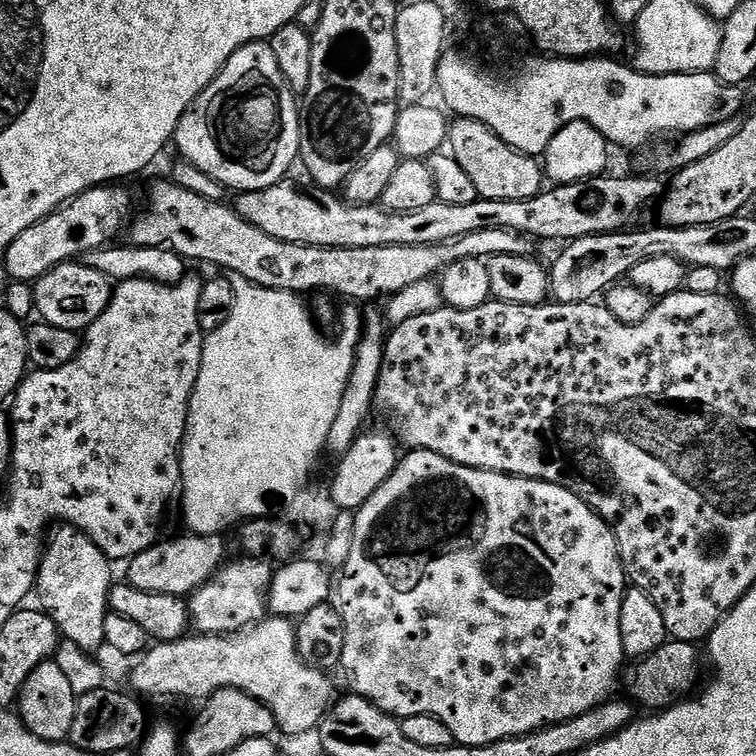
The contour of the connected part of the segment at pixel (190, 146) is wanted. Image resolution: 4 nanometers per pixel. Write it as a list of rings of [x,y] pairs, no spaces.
[[[267,42],[247,44],[228,59],[226,66],[214,78],[214,82],[210,82],[210,86],[206,86],[206,90],[198,97],[195,105],[184,111],[184,116],[176,127],[174,148],[176,144],[177,150],[181,152],[179,155],[183,159],[189,160],[194,166],[198,166],[198,170],[202,170],[202,174],[210,174],[210,178],[214,178],[218,183],[224,185],[225,189],[232,190],[232,188],[236,188],[237,193],[262,190],[281,183],[287,177],[284,175],[291,170],[292,163],[297,163],[300,155],[300,118],[301,113],[298,111],[297,97],[289,88],[288,83],[282,78],[282,70],[278,70],[278,60],[274,58],[274,50],[270,50]]]

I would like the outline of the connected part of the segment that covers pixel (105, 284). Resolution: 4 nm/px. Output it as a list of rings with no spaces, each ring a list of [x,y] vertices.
[[[82,262],[59,264],[41,280],[35,281],[35,315],[50,326],[83,333],[106,310],[112,297],[113,281]]]

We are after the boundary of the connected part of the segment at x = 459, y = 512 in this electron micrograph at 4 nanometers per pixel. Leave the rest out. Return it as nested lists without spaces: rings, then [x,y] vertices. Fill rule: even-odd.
[[[412,450],[404,455],[399,457],[394,474],[390,474],[390,478],[370,494],[368,501],[356,509],[354,546],[350,546],[350,558],[346,558],[342,569],[344,577],[338,580],[338,607],[346,630],[340,663],[342,673],[352,683],[351,691],[388,716],[403,718],[430,714],[438,718],[438,722],[446,722],[446,730],[450,730],[455,743],[471,748],[562,724],[609,699],[620,676],[620,667],[626,664],[619,626],[626,577],[611,526],[593,508],[586,506],[582,498],[557,484],[467,468],[433,452]]]

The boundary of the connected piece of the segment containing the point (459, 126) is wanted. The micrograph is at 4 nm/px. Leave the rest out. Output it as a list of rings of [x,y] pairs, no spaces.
[[[456,118],[451,121],[447,147],[450,155],[456,159],[458,166],[466,170],[470,182],[474,182],[477,197],[482,200],[529,200],[545,187],[546,177],[539,159],[522,154],[511,148],[498,134],[494,134],[482,122]]]

